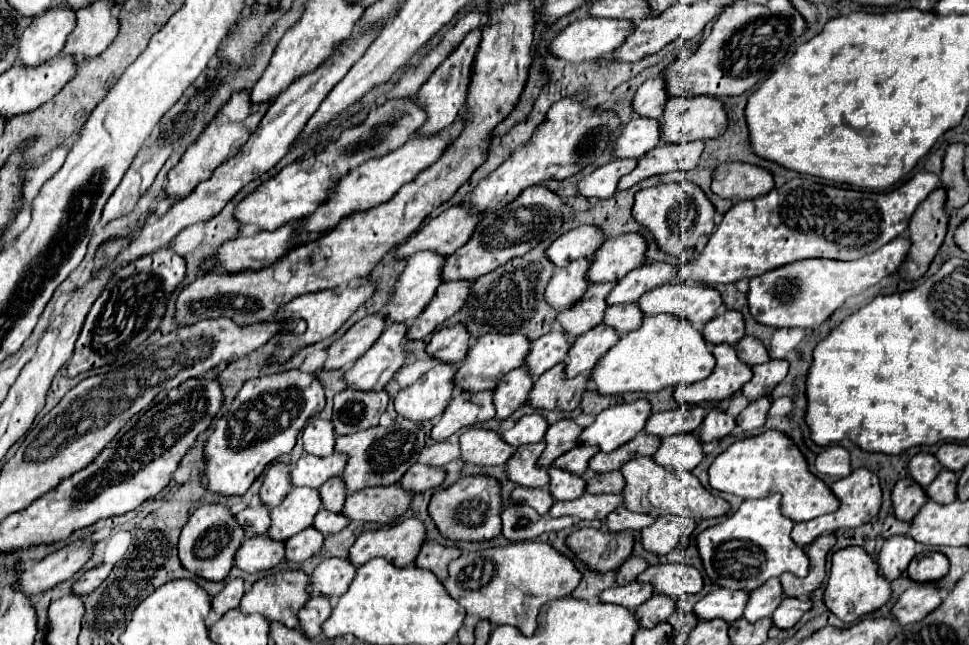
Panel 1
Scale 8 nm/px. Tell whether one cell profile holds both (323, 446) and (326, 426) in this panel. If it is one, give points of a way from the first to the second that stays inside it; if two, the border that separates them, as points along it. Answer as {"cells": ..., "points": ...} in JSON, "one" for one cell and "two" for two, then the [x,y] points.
{"cells":"one","points":[[325,436]]}

